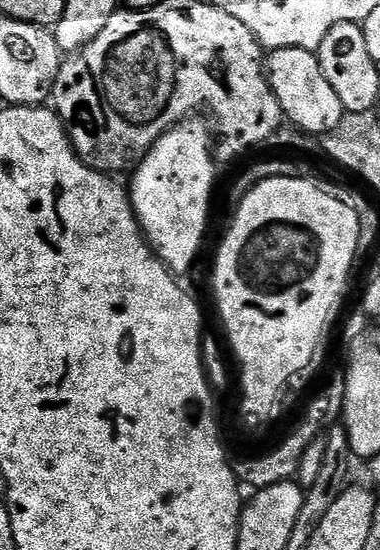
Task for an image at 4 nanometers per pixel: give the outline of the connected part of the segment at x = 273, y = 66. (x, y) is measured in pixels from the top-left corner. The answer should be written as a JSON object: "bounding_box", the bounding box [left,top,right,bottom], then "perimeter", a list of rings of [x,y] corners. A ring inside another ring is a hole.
{"bounding_box":[267,49,345,135],"perimeter":[[[274,49],[267,57],[267,76],[273,94],[279,99],[281,112],[289,117],[294,126],[303,133],[324,135],[345,118],[343,103],[339,103],[339,95],[335,95],[335,87],[327,83],[327,75],[317,62],[316,52],[307,49]]]}

